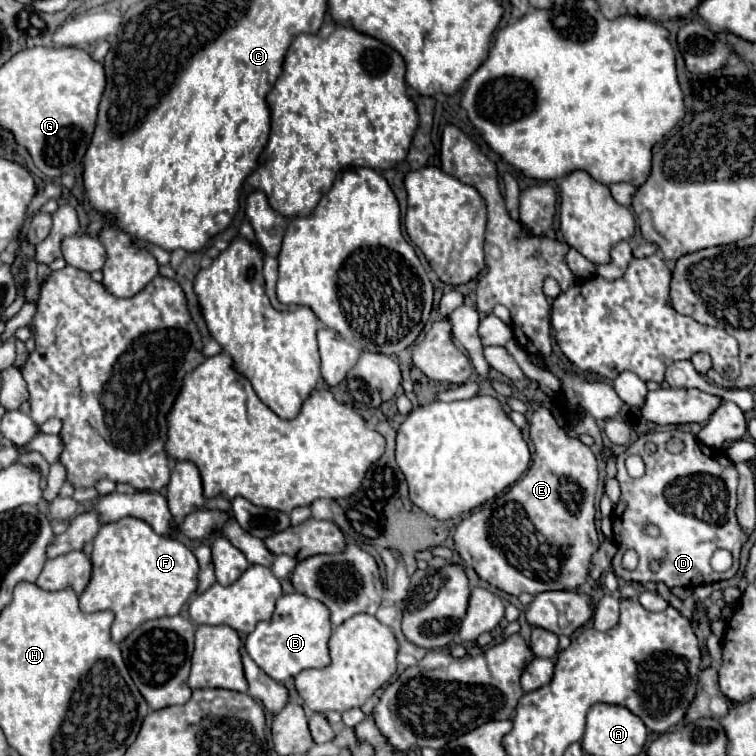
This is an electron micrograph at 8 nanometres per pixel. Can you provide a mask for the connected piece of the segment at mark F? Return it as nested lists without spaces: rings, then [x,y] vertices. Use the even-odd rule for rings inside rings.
[[[133,516],[103,524],[93,540],[93,576],[79,606],[83,612],[111,610],[115,614],[111,636],[115,642],[125,640],[137,626],[161,616],[175,616],[197,590],[199,564],[195,554],[171,536],[155,534],[145,520]]]

